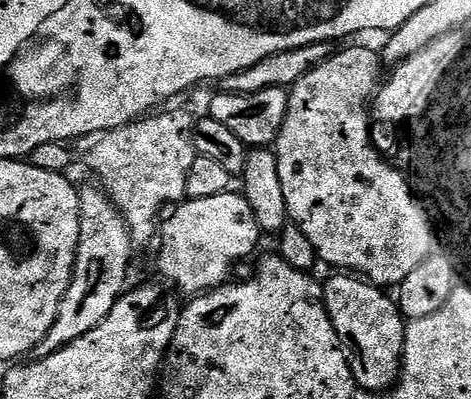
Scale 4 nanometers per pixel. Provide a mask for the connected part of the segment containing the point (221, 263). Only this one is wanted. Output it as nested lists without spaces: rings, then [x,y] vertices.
[[[241,193],[191,199],[174,206],[172,211],[173,216],[159,227],[161,252],[157,267],[178,292],[186,291],[189,297],[204,295],[230,282],[233,266],[247,258],[263,238],[255,213]]]

